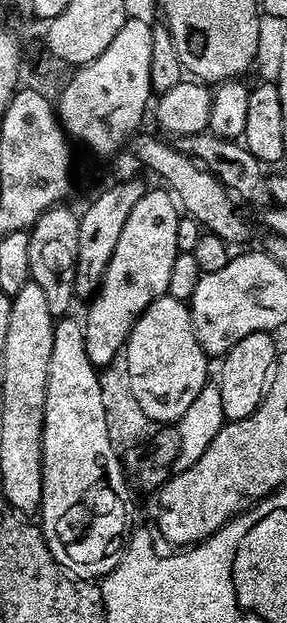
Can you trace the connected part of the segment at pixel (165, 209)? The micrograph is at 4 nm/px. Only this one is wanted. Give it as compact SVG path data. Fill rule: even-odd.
M152 187L133 206L121 239L109 258L109 266L103 275L103 285L91 297L87 308L87 320L83 324L85 352L97 366L111 364L115 355L124 351L129 334L137 318L158 296L167 295L169 270L173 258L177 258L177 222L181 215L177 200L170 191Z

